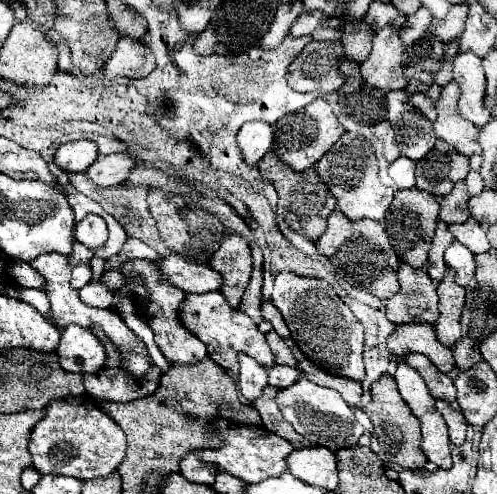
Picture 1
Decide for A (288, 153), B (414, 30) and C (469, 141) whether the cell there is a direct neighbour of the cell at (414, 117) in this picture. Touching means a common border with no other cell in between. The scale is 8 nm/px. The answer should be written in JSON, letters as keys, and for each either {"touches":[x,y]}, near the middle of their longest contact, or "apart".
{"A":"apart","B":"apart","C":{"touches":[434,130]}}

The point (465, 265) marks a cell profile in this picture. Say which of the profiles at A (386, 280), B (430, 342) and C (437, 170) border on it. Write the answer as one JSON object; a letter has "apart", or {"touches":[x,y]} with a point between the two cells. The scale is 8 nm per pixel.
{"A":"apart","B":"apart","C":"apart"}

